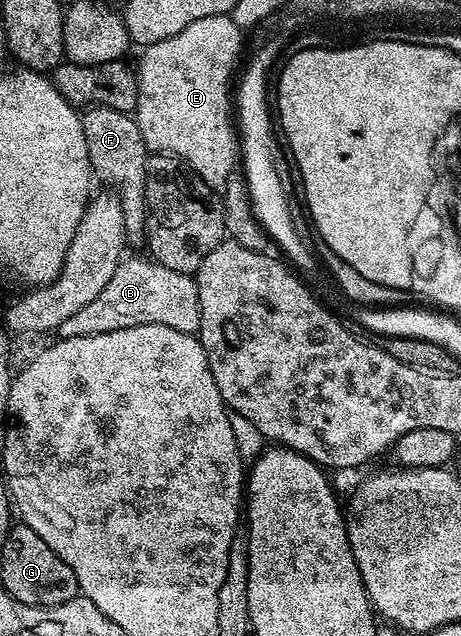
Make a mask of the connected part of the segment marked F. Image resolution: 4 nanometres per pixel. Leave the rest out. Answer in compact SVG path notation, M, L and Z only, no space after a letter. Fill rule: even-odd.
M107 104L90 106L81 113L84 142L88 146L90 170L118 193L124 210L124 230L131 245L143 243L146 234L146 162L148 149L131 113L109 108Z

